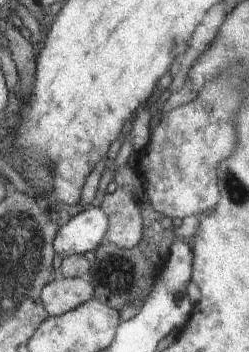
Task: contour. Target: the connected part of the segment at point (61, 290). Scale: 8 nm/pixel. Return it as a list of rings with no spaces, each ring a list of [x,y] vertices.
[[[64,277],[45,284],[41,290],[41,300],[48,316],[57,318],[93,299],[94,292],[88,277]]]

